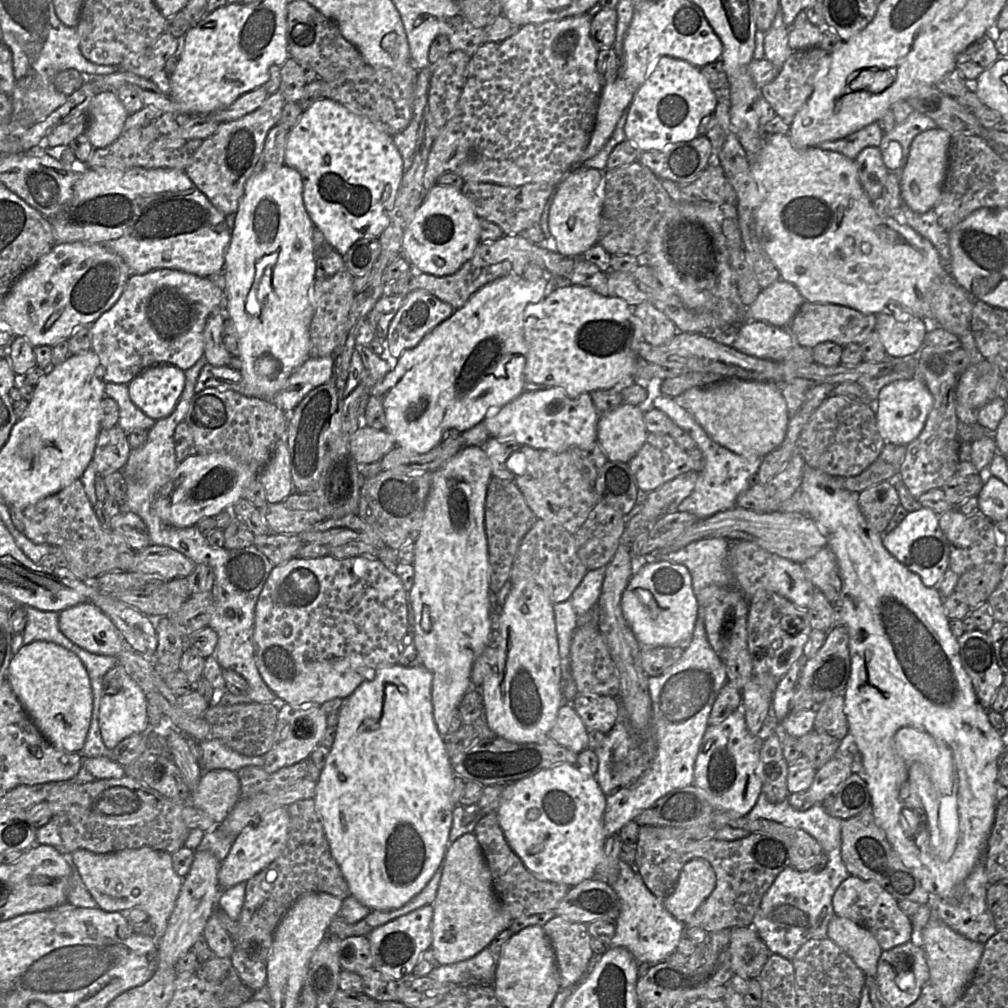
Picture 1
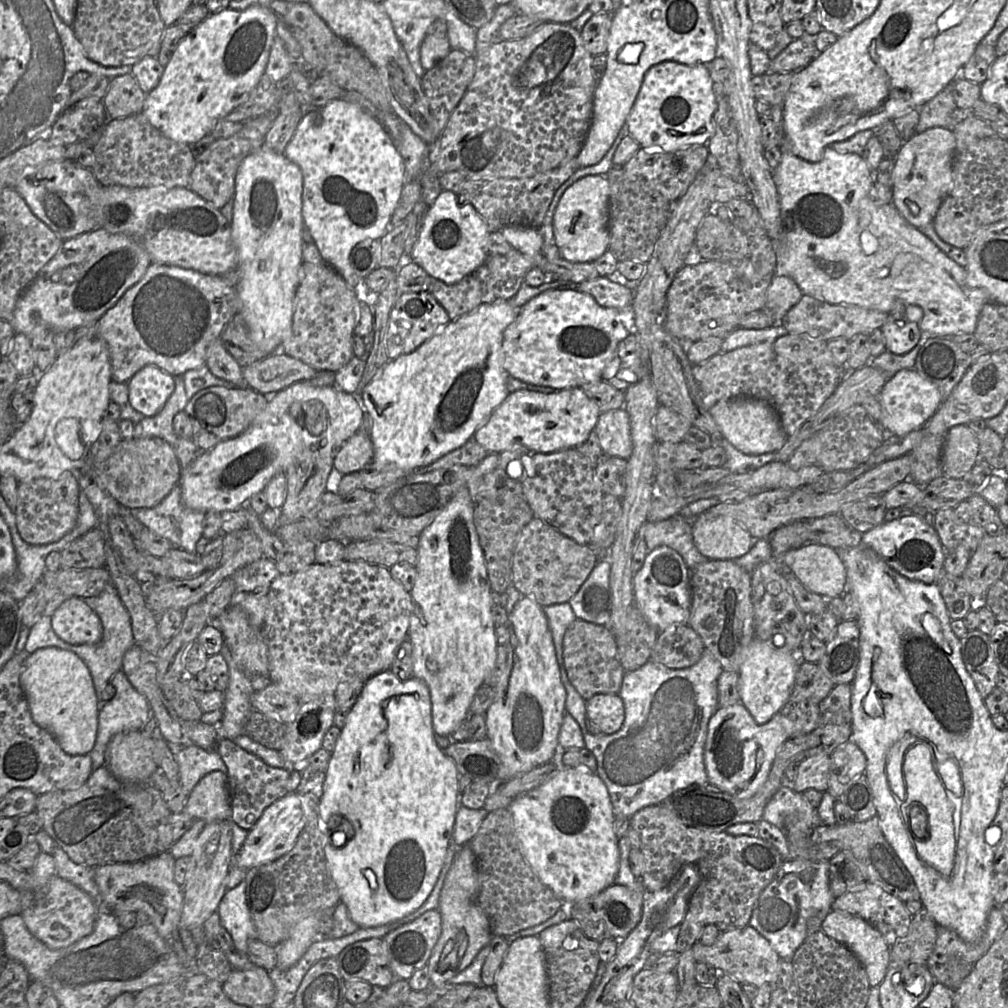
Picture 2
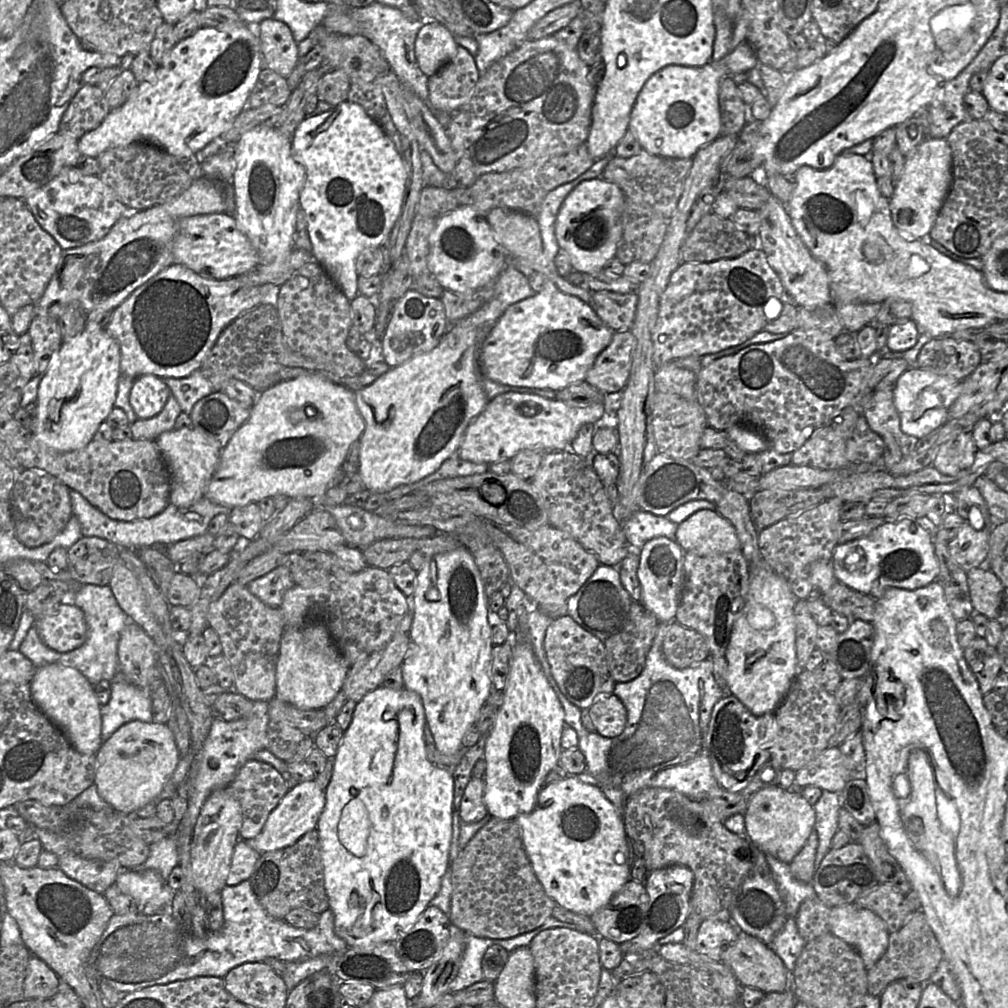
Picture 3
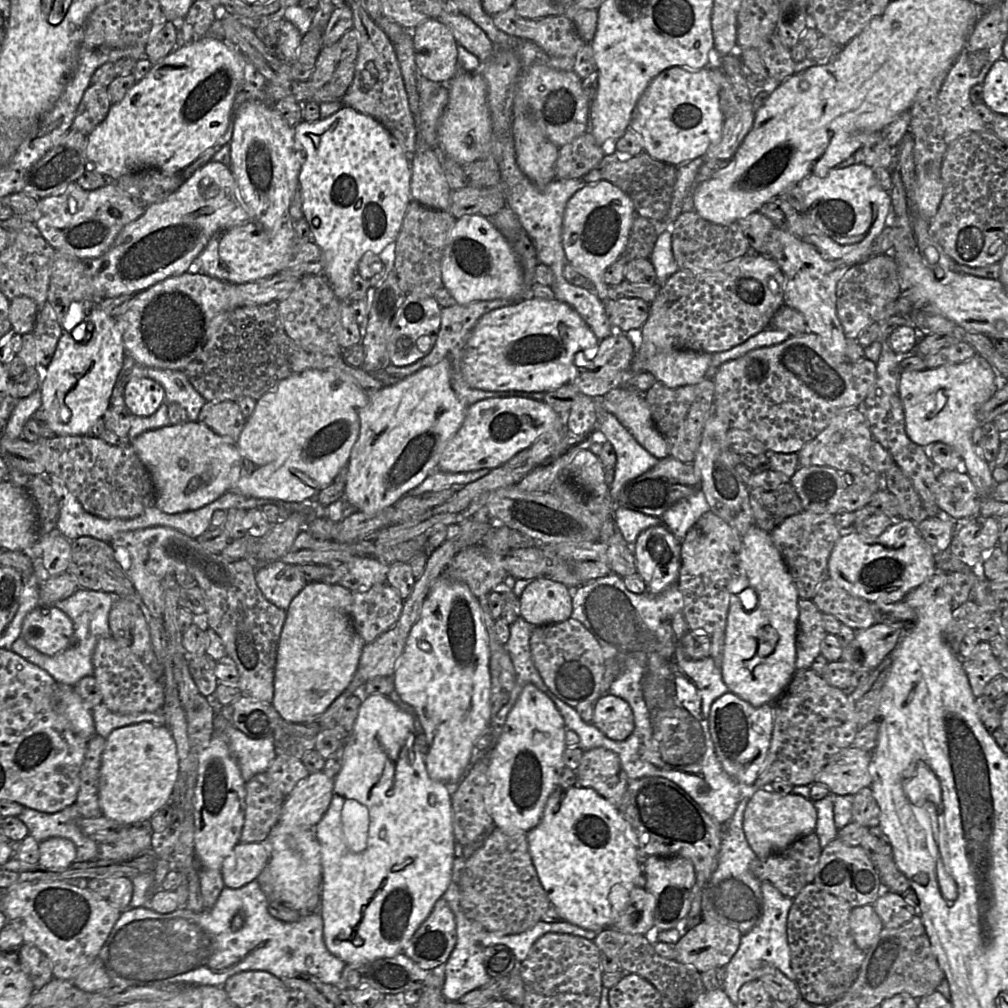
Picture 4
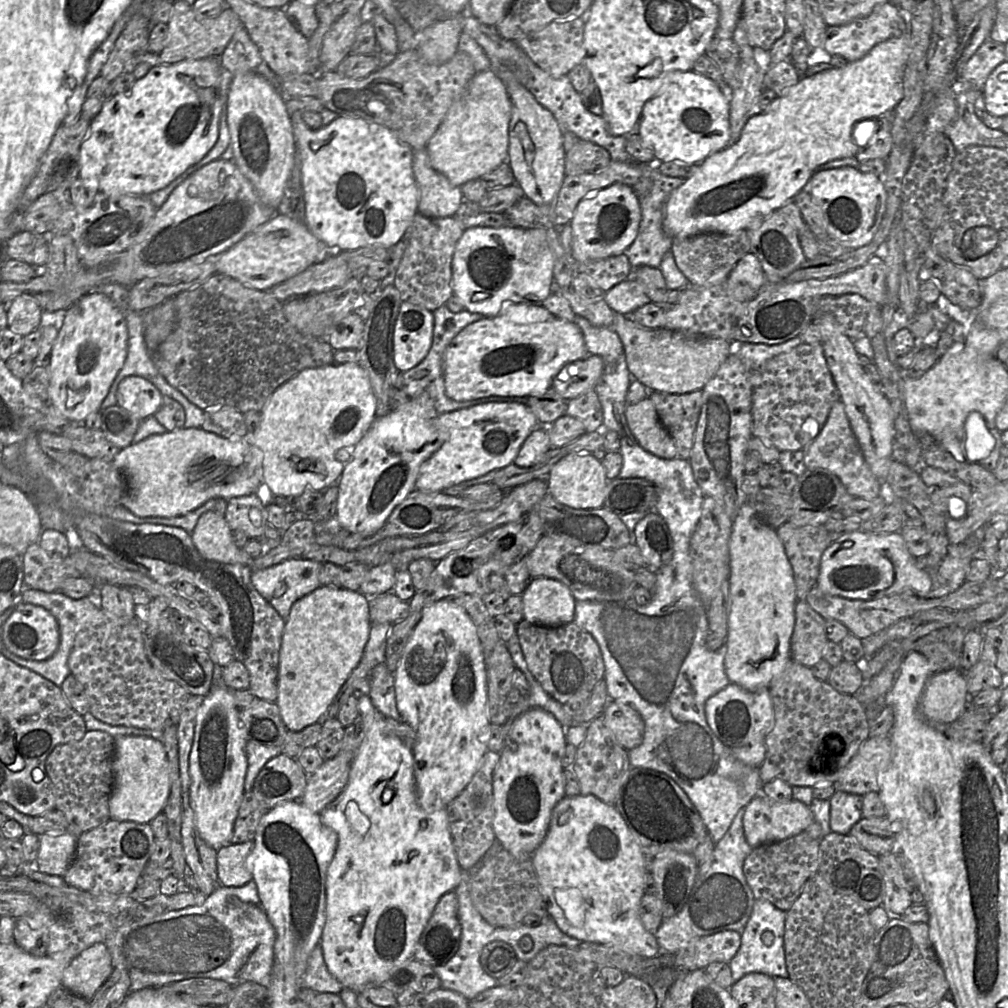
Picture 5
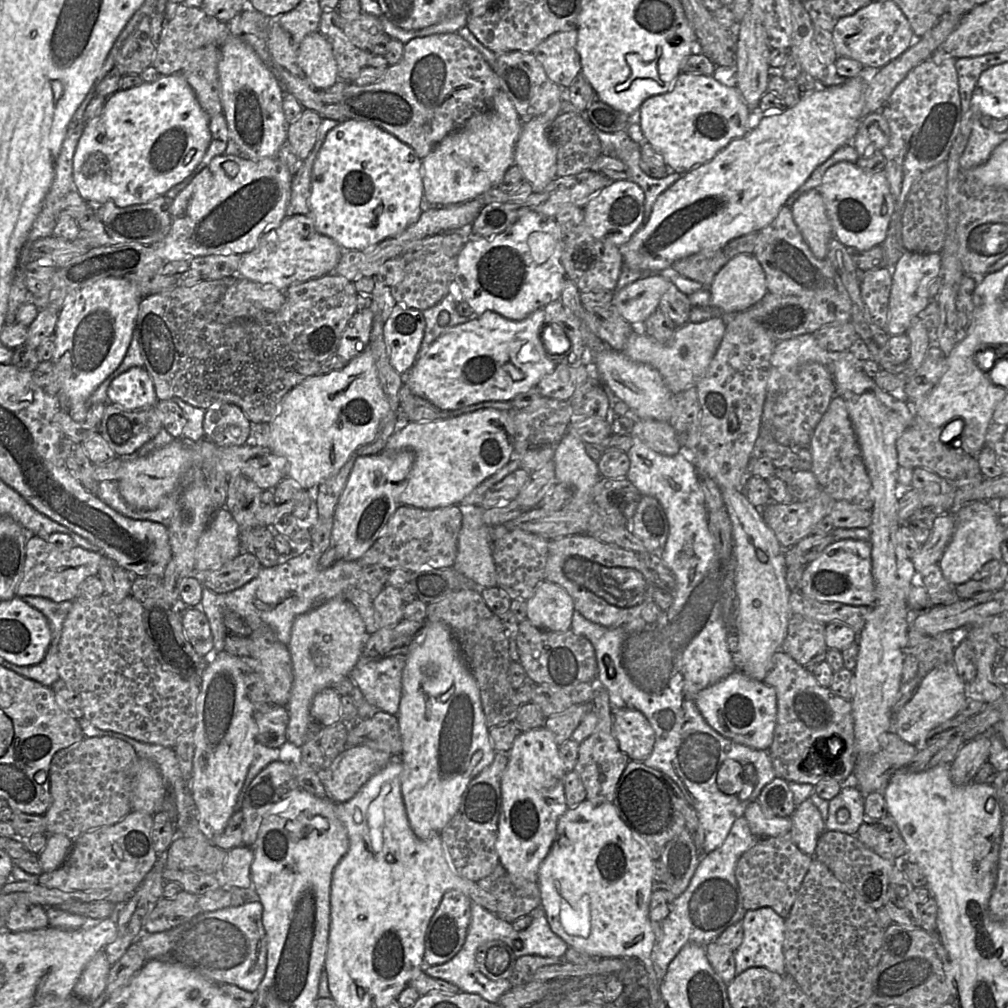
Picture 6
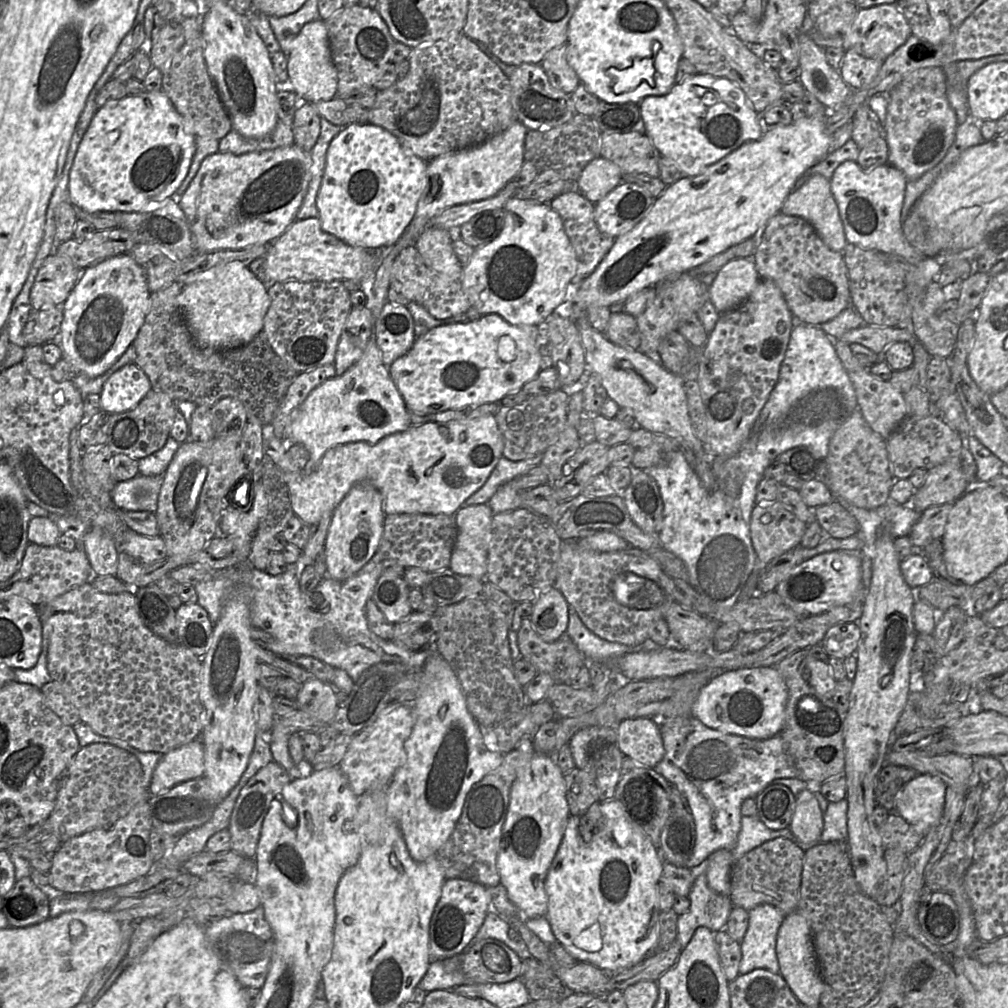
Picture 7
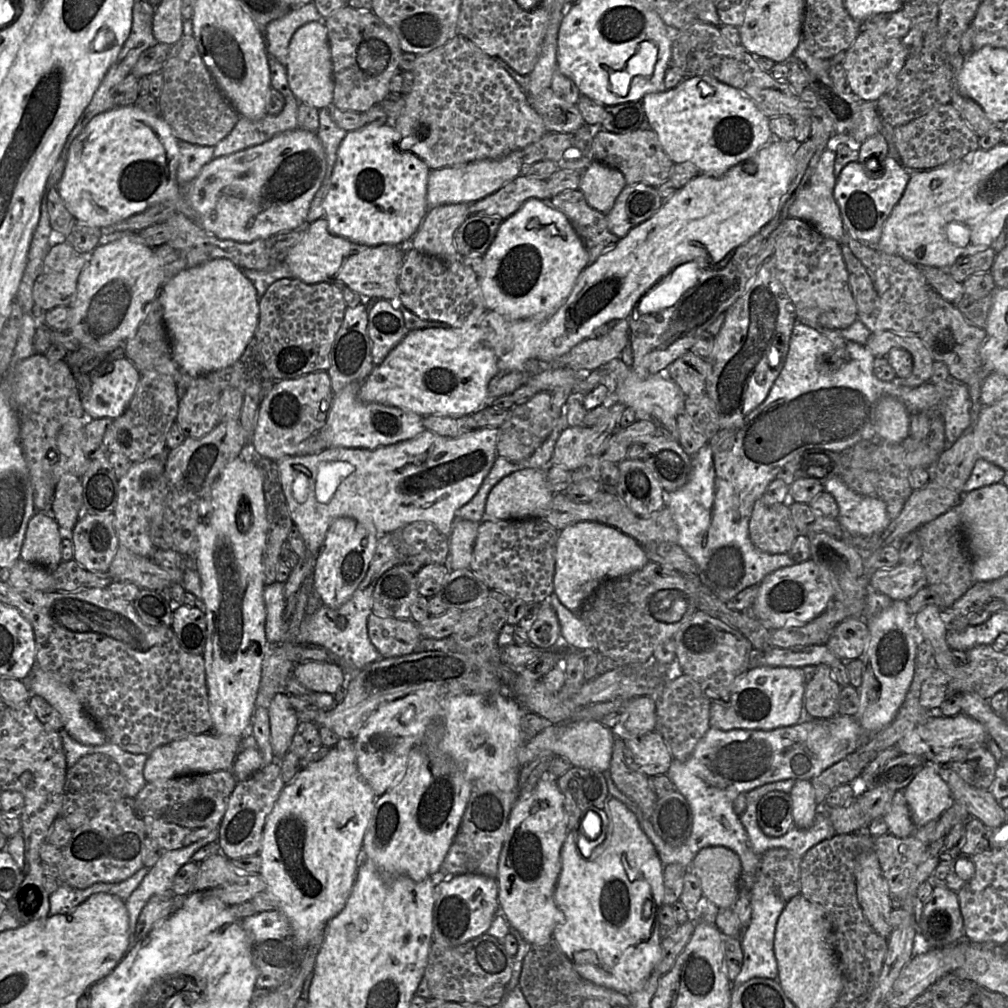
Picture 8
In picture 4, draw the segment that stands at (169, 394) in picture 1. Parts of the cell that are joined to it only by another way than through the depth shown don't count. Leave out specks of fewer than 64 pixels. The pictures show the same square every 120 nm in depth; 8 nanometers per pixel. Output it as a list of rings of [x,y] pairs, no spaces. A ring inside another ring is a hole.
[[[132,378],[124,389],[126,409],[132,416],[149,417],[163,404],[164,388],[150,378]]]

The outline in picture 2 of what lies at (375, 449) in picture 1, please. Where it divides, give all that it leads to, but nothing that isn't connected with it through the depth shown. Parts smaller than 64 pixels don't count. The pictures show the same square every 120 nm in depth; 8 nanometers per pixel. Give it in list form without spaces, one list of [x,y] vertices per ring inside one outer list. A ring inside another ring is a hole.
[[[361,431],[353,434],[336,452],[333,468],[342,476],[360,471],[372,463],[373,444],[368,433]]]

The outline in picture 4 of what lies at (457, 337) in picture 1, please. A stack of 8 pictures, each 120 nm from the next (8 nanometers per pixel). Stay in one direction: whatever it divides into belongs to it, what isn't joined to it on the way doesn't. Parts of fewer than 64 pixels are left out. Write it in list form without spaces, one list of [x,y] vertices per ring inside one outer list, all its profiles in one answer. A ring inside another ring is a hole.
[[[448,360],[422,368],[400,382],[384,385],[379,391],[369,395],[368,404],[359,412],[360,434],[348,462],[345,499],[357,509],[357,512],[365,514],[374,514],[392,507],[436,470],[441,453],[464,420],[467,407],[452,389]]]

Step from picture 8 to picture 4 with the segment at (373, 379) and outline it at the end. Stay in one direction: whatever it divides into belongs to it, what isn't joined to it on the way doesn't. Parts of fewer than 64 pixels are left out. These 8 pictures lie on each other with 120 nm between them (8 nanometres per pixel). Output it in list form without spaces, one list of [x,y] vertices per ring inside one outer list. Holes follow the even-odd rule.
[[[536,297],[523,298],[522,300],[519,300],[509,306],[492,310],[483,315],[478,320],[463,349],[463,354],[461,358],[461,373],[466,384],[473,389],[484,391],[515,390],[526,392],[548,392],[570,383],[577,375],[578,369],[581,368],[581,364],[578,363],[578,366],[576,365],[575,358],[577,357],[579,358],[578,360],[581,361],[585,359],[589,354],[594,354],[599,343],[600,340],[595,336],[590,327],[585,323],[581,316],[568,304],[561,302],[557,299],[544,300],[538,299]]]

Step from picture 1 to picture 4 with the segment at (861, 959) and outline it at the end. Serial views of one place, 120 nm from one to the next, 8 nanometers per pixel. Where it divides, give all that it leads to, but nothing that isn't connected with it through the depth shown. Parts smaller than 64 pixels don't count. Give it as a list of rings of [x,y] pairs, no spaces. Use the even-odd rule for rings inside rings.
[[[871,904],[853,907],[849,924],[857,946],[865,952],[875,943],[884,928],[882,920]]]

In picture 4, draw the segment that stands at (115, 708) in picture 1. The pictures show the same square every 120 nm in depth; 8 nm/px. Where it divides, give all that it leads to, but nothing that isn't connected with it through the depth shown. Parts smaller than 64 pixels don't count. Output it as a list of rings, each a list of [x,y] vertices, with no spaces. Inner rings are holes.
[[[101,703],[92,710],[92,715],[96,734],[105,739],[107,739],[115,729],[144,721],[159,726],[165,726],[165,719],[162,711],[154,713],[141,712],[119,714],[110,711],[106,705]]]

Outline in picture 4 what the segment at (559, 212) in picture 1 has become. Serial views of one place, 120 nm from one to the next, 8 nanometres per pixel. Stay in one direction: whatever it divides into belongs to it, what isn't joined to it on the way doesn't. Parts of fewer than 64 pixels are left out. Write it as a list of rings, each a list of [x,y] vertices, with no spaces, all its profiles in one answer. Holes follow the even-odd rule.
[[[609,181],[585,184],[567,202],[562,226],[566,262],[592,282],[594,293],[603,303],[616,297],[604,282],[604,272],[623,255],[635,216],[631,198]]]

